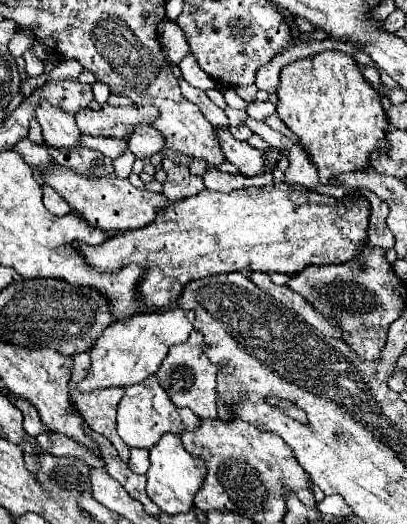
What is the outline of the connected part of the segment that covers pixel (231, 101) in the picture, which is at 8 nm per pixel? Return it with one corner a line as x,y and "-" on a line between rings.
224,88
223,96
227,105
232,108
244,110
249,105
249,103
245,102
236,94
233,88

